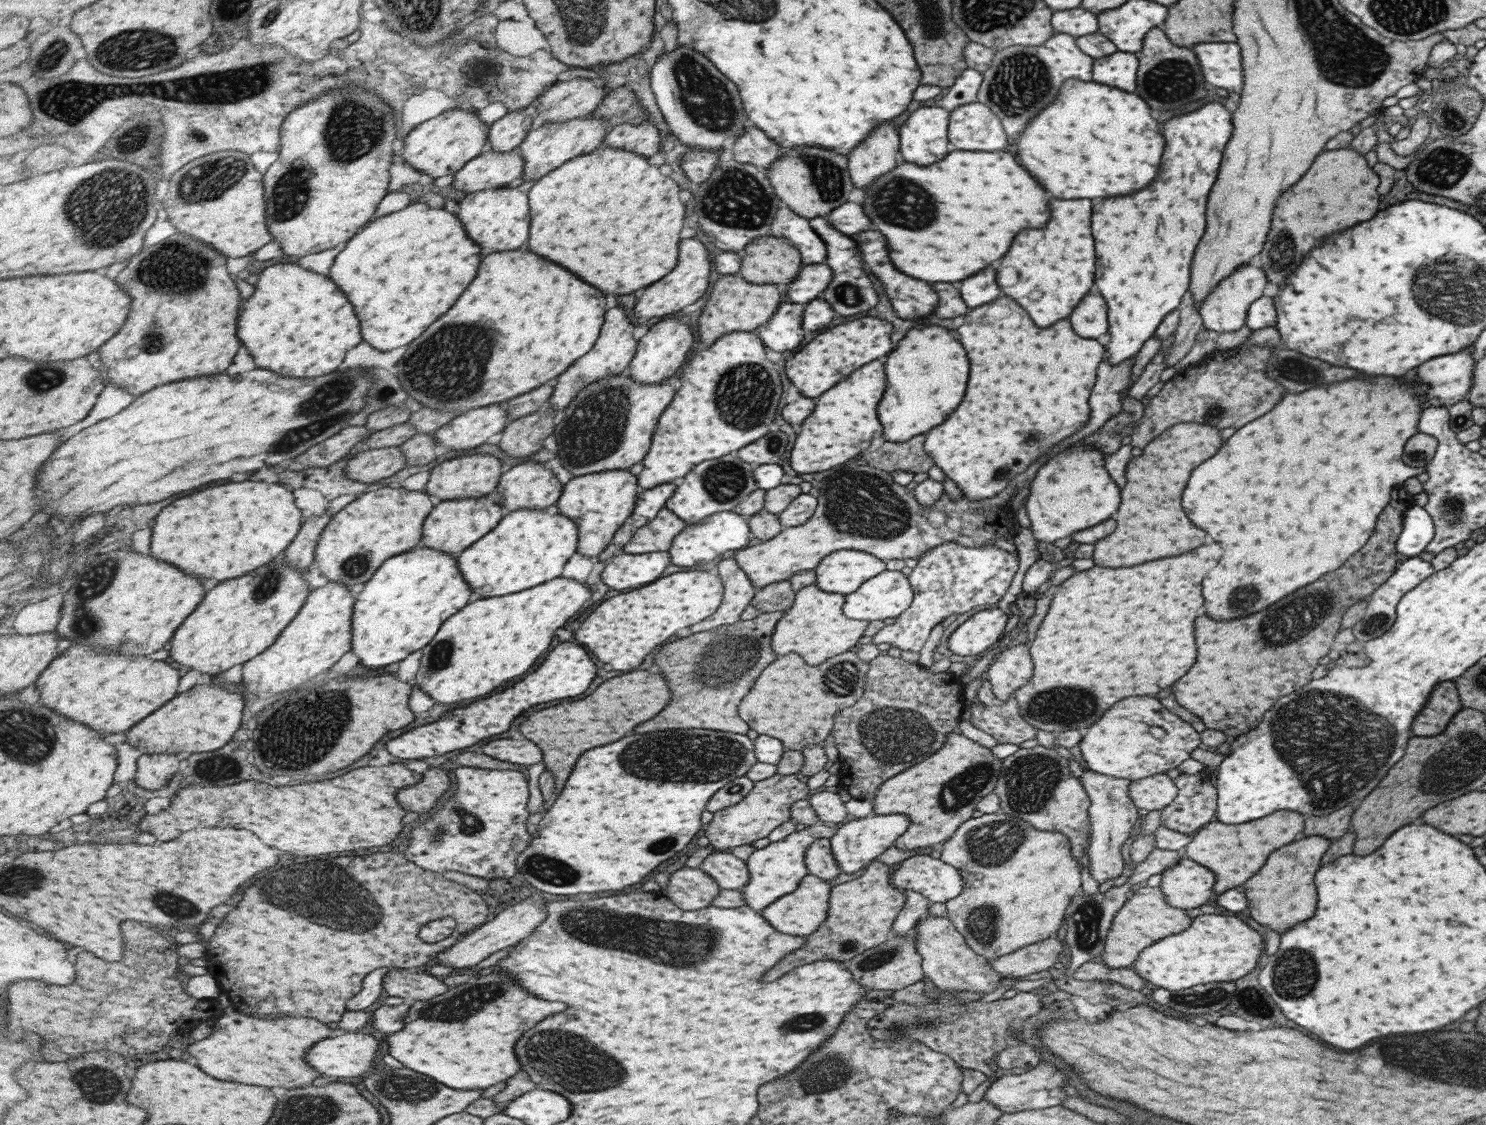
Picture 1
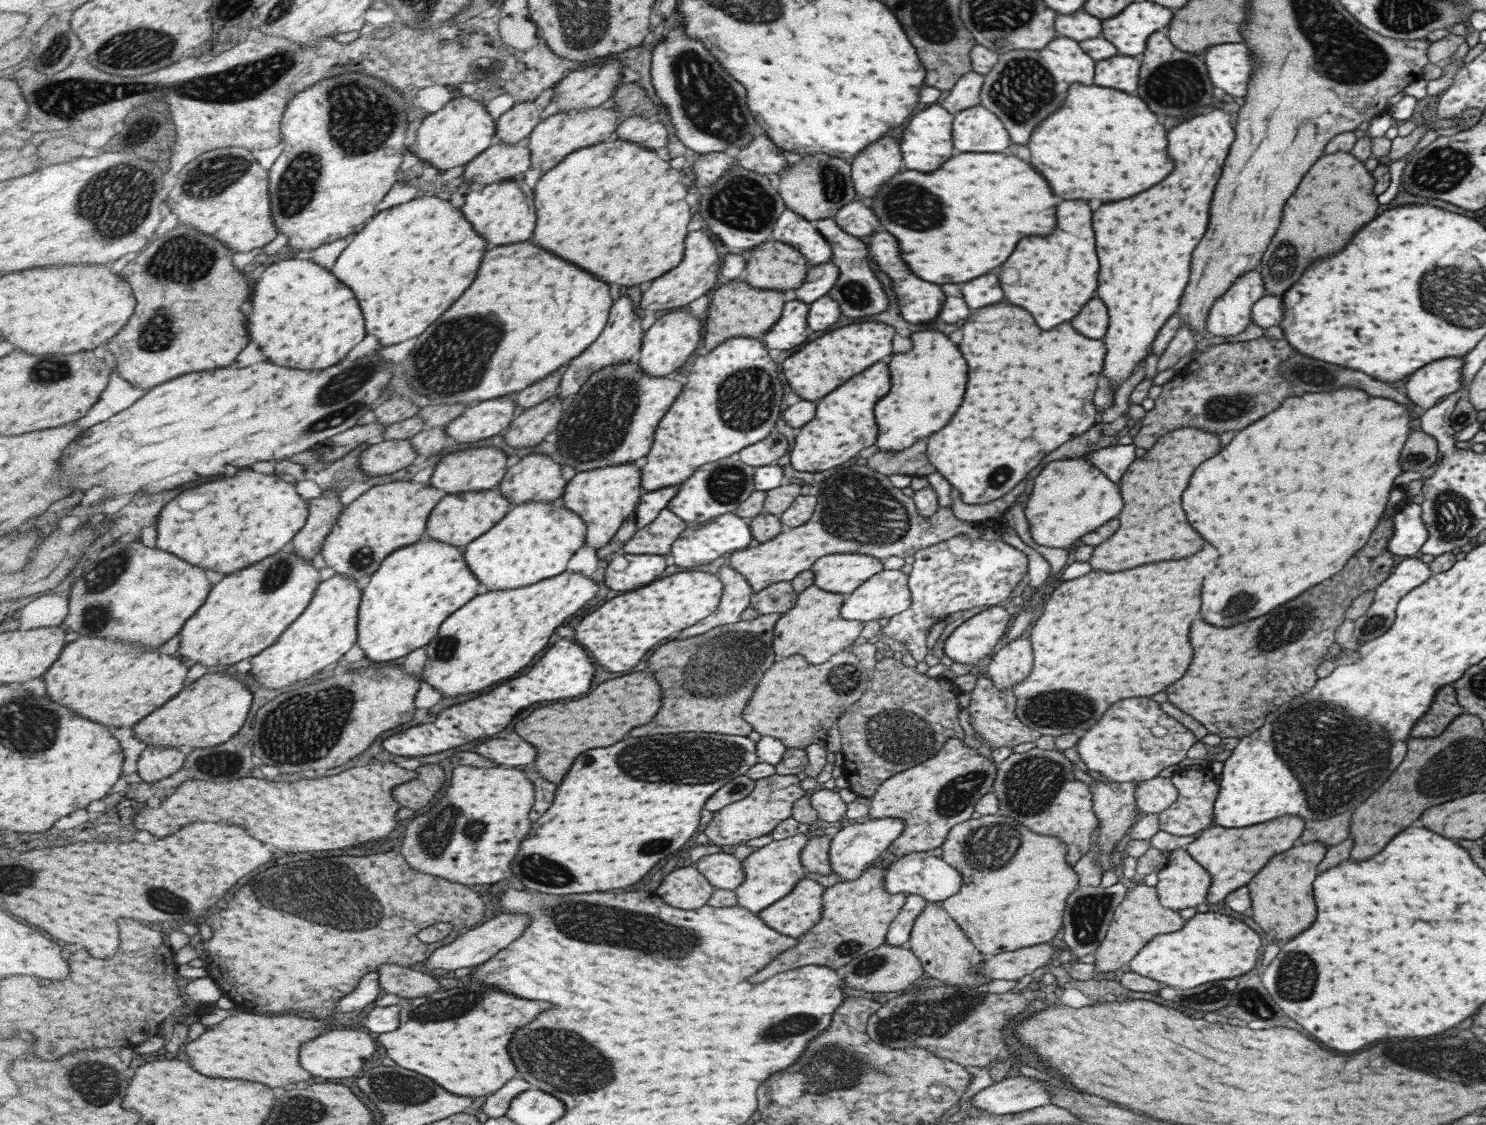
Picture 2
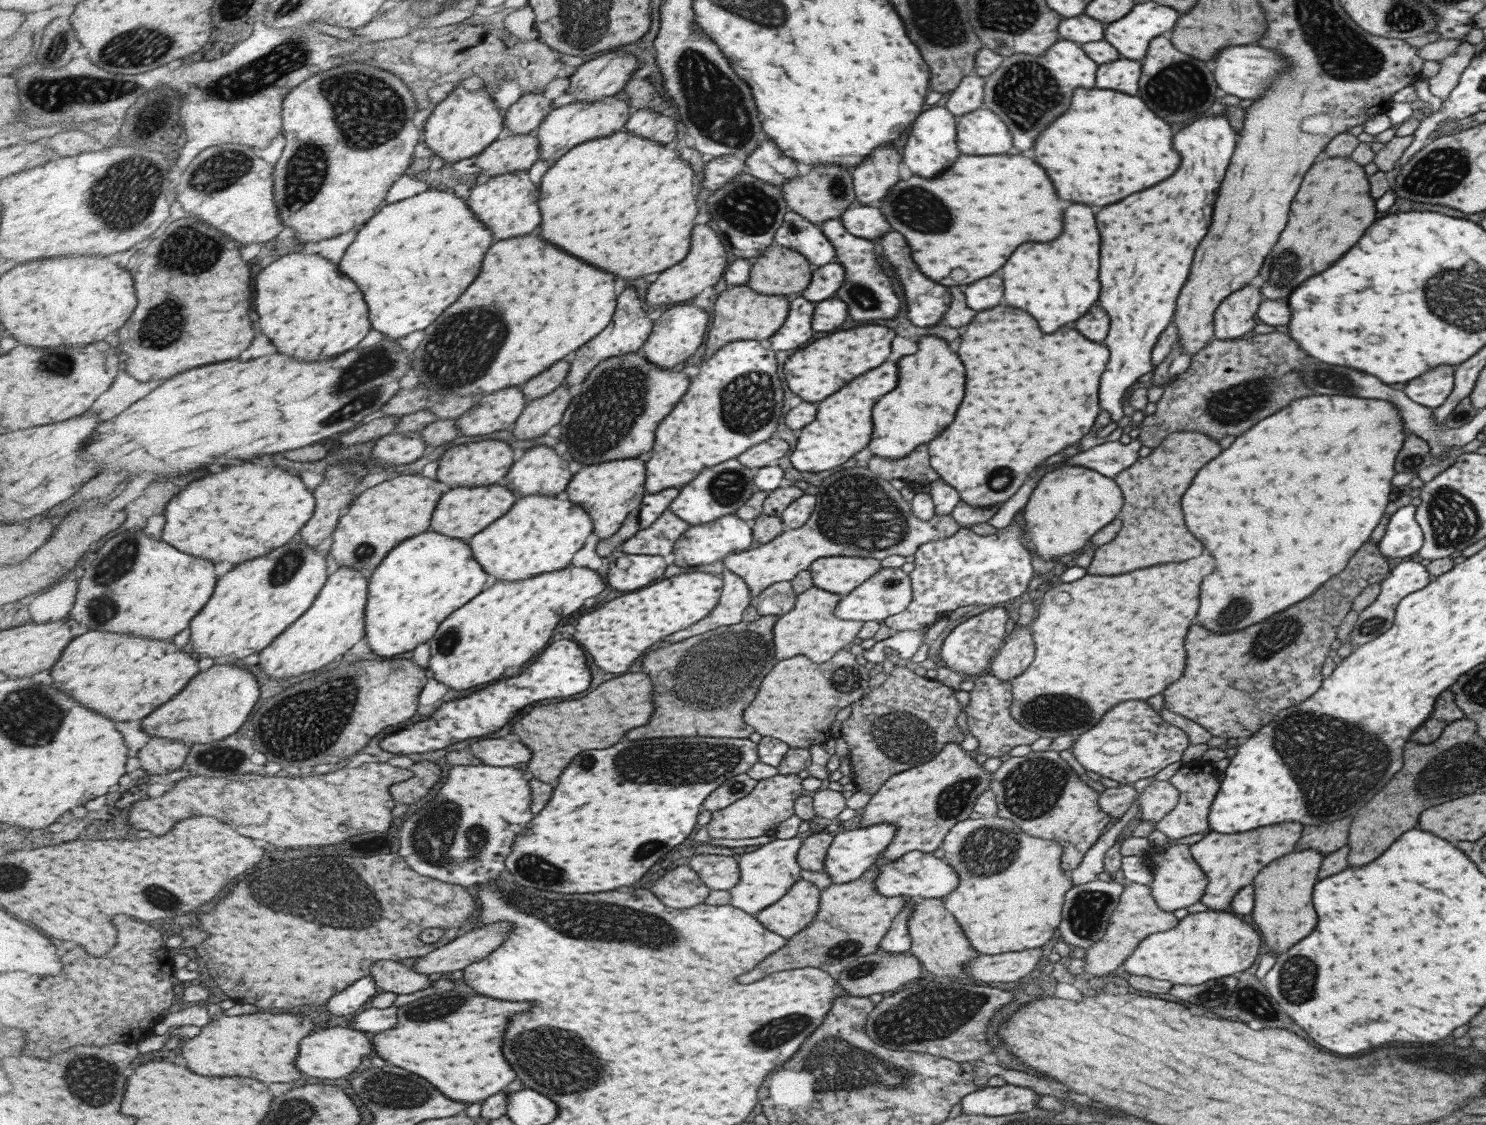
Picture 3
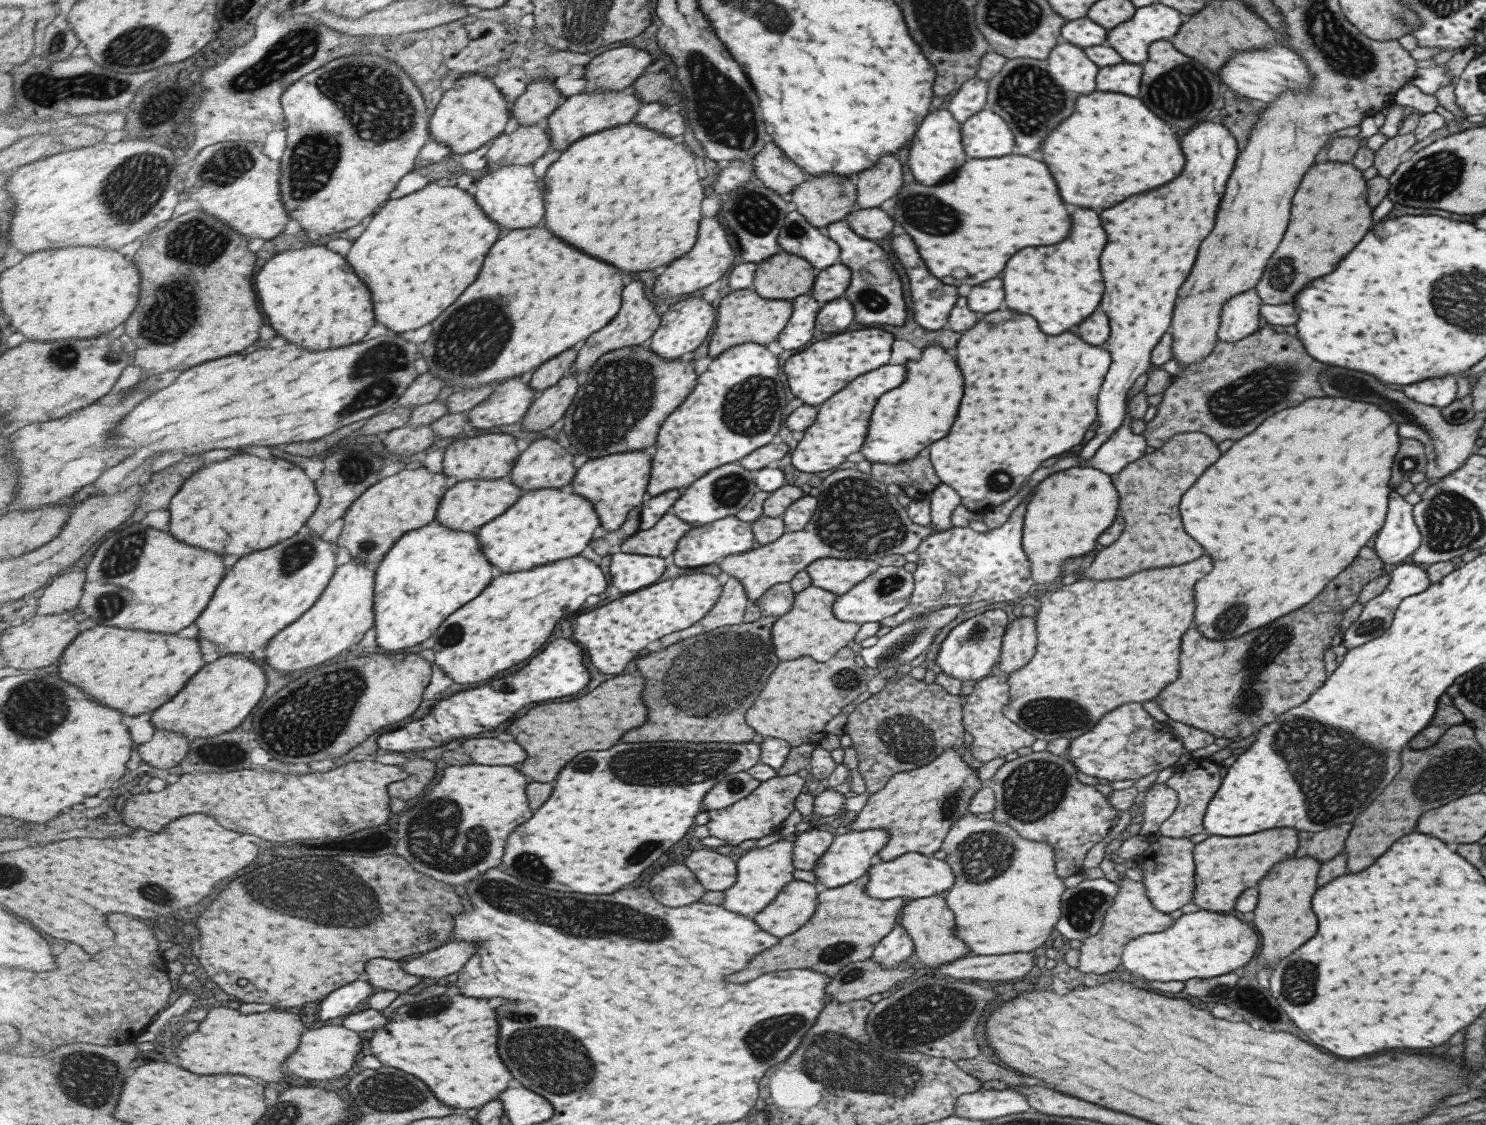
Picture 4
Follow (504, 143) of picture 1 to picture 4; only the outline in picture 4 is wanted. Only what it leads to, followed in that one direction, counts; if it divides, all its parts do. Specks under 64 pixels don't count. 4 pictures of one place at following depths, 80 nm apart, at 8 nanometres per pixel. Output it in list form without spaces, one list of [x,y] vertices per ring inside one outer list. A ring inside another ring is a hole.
[[[545,76],[529,84],[527,90],[515,101],[511,118],[522,126],[537,124],[555,113],[566,98],[555,88],[554,79]]]

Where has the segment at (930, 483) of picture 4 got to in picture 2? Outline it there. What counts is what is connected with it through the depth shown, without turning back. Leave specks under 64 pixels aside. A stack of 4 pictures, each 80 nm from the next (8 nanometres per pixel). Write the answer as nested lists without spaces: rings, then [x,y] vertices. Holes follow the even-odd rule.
[[[926,438],[916,440],[903,450],[876,451],[867,458],[867,467],[885,476],[927,476],[935,472],[926,458]]]

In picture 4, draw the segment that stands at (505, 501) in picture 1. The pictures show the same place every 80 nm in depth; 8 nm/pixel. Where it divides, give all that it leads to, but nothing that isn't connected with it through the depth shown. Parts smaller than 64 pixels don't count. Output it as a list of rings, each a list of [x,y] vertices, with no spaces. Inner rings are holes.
[[[551,438],[537,439],[521,453],[519,461],[512,470],[512,481],[524,492],[541,490],[542,488],[563,488],[572,484],[578,469],[573,466],[574,452],[570,447],[563,447]]]

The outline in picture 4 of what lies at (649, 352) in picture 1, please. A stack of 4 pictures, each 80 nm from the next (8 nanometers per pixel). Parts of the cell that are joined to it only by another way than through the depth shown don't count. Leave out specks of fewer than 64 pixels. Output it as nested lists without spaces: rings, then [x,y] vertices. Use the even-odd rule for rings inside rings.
[[[690,296],[675,303],[661,316],[661,326],[647,343],[659,357],[673,361],[683,357],[691,357],[695,350],[705,342],[705,338],[715,326],[717,320],[717,302],[706,302],[702,297]]]

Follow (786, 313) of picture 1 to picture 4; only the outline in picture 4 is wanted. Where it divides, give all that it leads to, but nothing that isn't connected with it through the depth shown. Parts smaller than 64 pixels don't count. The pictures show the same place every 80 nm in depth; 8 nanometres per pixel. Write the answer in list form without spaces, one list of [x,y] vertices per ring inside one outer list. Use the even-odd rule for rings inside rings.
[[[807,294],[801,298],[795,297],[791,302],[793,302],[791,318],[777,340],[783,351],[799,348],[813,338],[815,328],[813,320],[821,308],[821,302],[815,302]]]

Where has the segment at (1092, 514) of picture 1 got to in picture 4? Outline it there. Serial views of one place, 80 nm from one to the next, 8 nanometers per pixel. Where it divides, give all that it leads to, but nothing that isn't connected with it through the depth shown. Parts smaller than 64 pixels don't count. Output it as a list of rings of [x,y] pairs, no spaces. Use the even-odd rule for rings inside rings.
[[[1072,467],[1039,482],[1024,512],[1021,546],[1030,562],[1032,582],[1040,588],[1055,584],[1063,560],[1091,552],[1097,534],[1113,522],[1119,498],[1111,480],[1100,470]]]

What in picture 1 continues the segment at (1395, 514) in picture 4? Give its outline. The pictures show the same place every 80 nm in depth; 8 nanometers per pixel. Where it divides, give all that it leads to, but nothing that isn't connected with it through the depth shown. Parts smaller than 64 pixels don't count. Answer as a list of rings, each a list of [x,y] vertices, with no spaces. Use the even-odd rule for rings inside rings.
[[[1413,504],[1404,512],[1402,527],[1395,550],[1407,557],[1415,557],[1431,542],[1434,526],[1431,517],[1423,507]]]

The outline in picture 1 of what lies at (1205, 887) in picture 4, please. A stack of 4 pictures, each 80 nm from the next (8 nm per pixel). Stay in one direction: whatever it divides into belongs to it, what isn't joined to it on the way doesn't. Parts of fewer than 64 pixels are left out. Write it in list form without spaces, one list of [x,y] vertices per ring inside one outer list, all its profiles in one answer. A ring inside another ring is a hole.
[[[1279,810],[1275,814],[1267,814],[1245,824],[1225,824],[1219,821],[1209,821],[1193,835],[1182,849],[1183,856],[1215,873],[1213,896],[1225,892],[1227,888],[1235,888],[1243,884],[1253,872],[1264,866],[1265,859],[1273,850],[1277,850],[1301,836],[1305,817],[1298,812]]]

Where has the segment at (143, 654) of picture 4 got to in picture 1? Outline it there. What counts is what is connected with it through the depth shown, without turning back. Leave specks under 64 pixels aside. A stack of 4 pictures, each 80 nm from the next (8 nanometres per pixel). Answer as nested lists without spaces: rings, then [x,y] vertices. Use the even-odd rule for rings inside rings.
[[[75,644],[49,665],[49,668],[37,680],[36,685],[38,692],[41,693],[41,704],[45,704],[75,722],[91,726],[97,732],[119,734],[132,729],[138,722],[172,701],[178,695],[179,680],[183,673],[184,670],[175,667],[173,663],[153,661],[147,656],[125,656],[108,652],[106,648]]]

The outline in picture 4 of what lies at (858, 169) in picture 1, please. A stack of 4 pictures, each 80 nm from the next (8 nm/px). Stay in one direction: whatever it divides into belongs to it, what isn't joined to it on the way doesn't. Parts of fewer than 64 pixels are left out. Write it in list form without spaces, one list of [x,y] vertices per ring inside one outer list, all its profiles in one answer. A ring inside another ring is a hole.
[[[885,154],[877,166],[854,174],[852,181],[856,188],[855,208],[867,209],[879,206],[883,200],[895,196],[901,186],[901,170],[895,156]]]

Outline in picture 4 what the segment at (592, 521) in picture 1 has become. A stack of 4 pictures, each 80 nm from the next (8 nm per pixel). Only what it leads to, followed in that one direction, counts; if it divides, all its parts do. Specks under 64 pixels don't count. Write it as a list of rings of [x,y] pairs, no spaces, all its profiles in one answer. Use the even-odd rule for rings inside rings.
[[[642,450],[610,454],[591,459],[578,469],[573,479],[573,491],[588,498],[600,515],[601,524],[608,532],[615,532],[628,520],[629,513],[648,499],[648,484],[652,478],[653,460]]]

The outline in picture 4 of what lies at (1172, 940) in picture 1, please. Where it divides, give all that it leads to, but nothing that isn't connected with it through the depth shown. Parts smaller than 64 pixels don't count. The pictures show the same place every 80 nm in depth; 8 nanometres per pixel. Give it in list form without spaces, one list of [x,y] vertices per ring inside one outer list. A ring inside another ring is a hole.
[[[1199,909],[1180,915],[1163,932],[1142,934],[1129,940],[1120,963],[1125,970],[1155,982],[1183,982],[1189,978],[1213,978],[1243,968],[1257,950],[1257,936],[1251,924],[1243,924],[1237,914],[1225,916]]]

